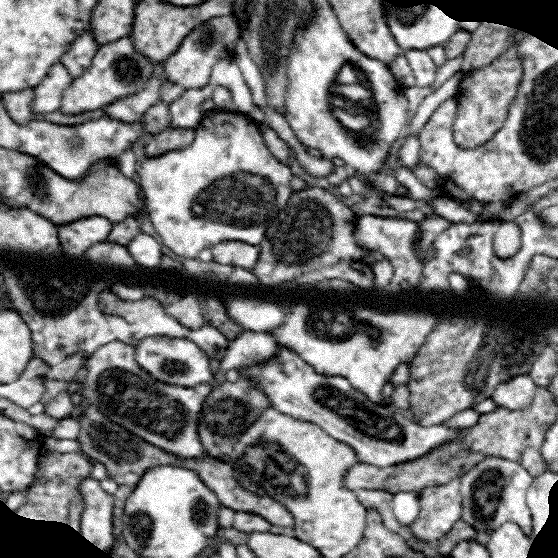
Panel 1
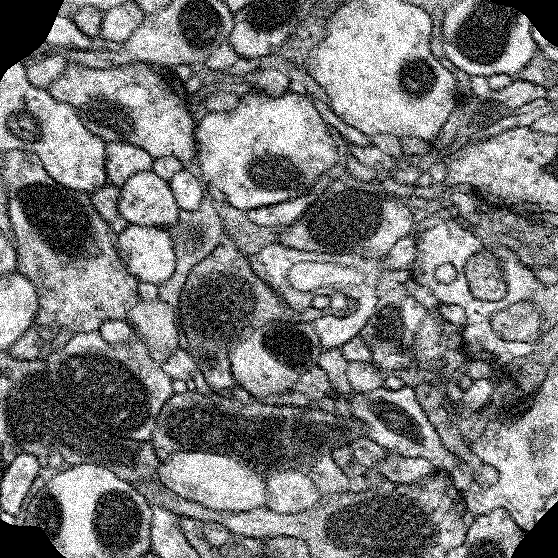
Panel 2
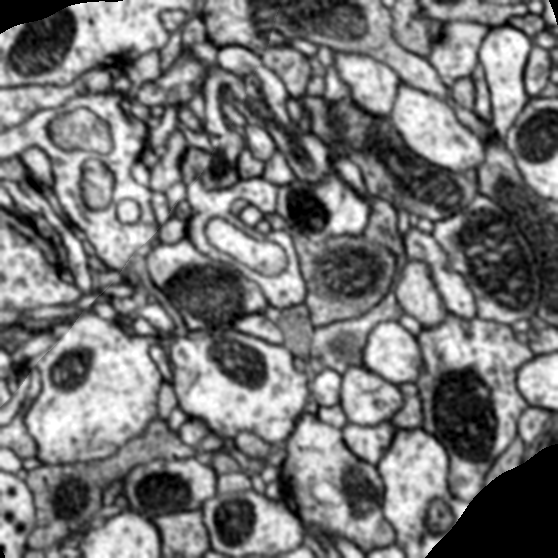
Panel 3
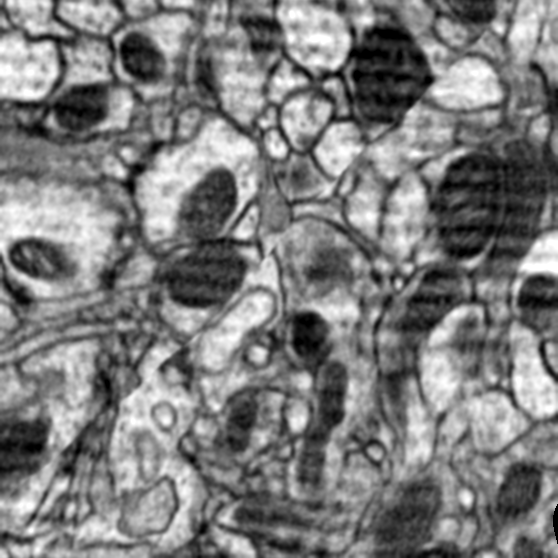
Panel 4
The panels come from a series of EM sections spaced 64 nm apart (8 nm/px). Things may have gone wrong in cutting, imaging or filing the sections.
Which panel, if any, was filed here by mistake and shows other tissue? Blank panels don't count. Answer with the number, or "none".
none

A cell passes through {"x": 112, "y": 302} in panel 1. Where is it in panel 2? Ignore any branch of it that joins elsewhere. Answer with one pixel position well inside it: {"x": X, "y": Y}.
{"x": 155, "y": 324}

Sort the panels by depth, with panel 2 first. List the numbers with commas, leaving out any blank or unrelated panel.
2, 3, 4, 1

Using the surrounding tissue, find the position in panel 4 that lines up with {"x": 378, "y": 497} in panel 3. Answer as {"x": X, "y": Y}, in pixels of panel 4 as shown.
{"x": 276, "y": 28}

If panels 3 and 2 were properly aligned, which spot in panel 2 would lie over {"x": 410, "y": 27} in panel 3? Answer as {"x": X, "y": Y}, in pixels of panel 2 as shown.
{"x": 291, "y": 557}

